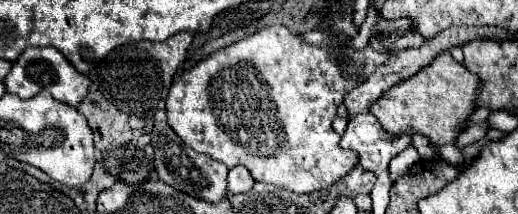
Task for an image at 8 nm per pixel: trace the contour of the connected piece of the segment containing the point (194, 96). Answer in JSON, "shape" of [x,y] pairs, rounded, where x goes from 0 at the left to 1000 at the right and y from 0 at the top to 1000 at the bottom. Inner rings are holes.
{"shape":[[[525,117],[525,126],[514,126],[514,136],[502,136],[498,154],[459,192],[459,201],[448,201],[409,257],[402,257],[398,276],[390,276],[382,304],[375,304],[367,332],[355,332],[328,407],[324,425],[324,463],[320,463],[320,575],[332,593],[332,612],[340,612],[347,631],[347,650],[371,687],[375,706],[386,706],[386,715],[398,715],[405,724],[409,743],[421,743],[429,762],[436,762],[444,790],[456,780],[456,771],[471,771],[486,827],[502,855],[521,855],[521,864],[533,864],[533,874],[544,874],[544,883],[556,883],[564,902],[602,902],[602,893],[614,893],[614,883],[629,883],[637,864],[645,864],[653,836],[668,827],[687,771],[691,771],[691,724],[683,706],[668,706],[656,687],[656,631],[641,603],[641,565],[649,547],[649,519],[653,519],[653,491],[664,472],[664,444],[668,425],[683,416],[691,388],[703,379],[703,332],[699,313],[691,322],[691,341],[676,341],[676,313],[683,304],[683,285],[668,294],[656,276],[656,257],[649,248],[649,229],[641,229],[645,210],[641,201],[625,201],[625,210],[598,210],[591,201],[579,164],[568,164],[556,145],[556,126],[548,117]]]}

